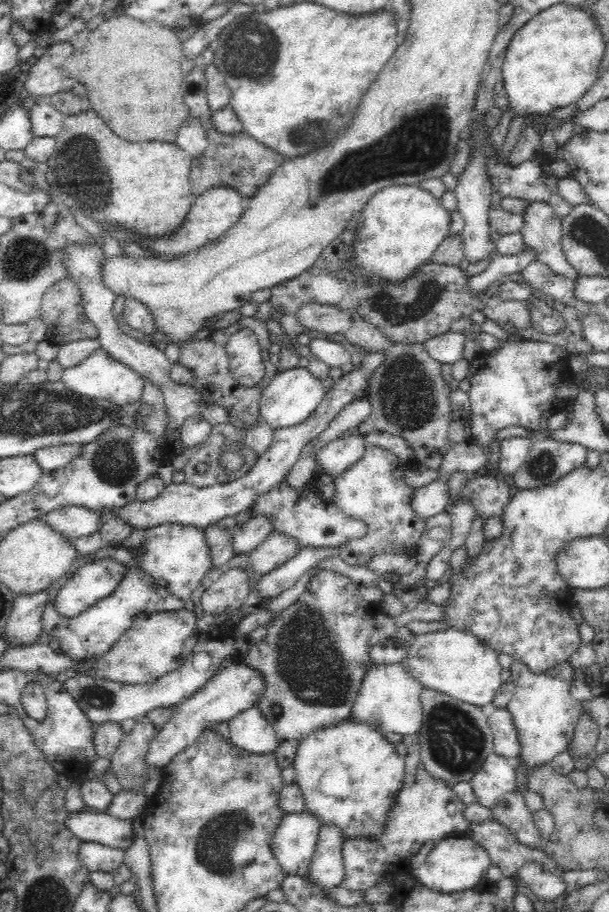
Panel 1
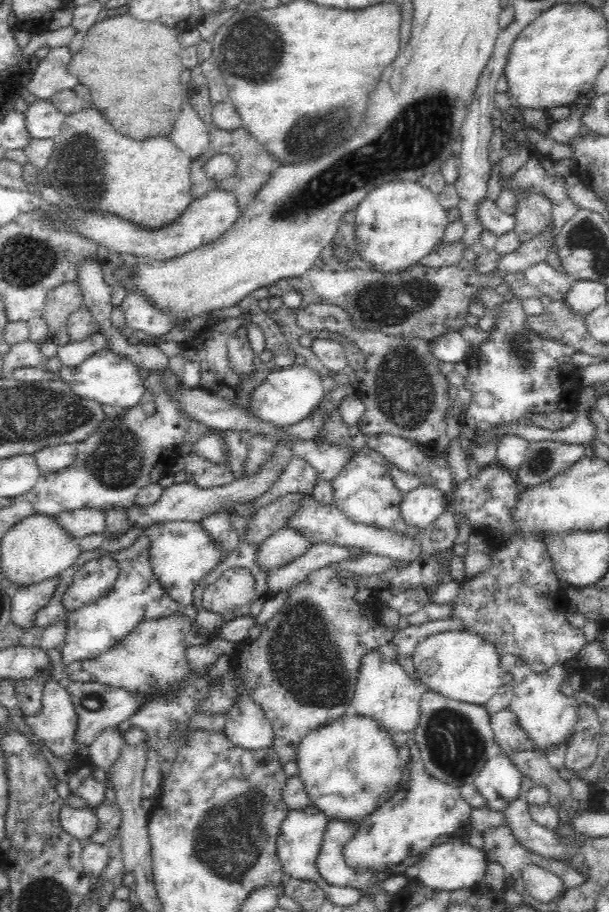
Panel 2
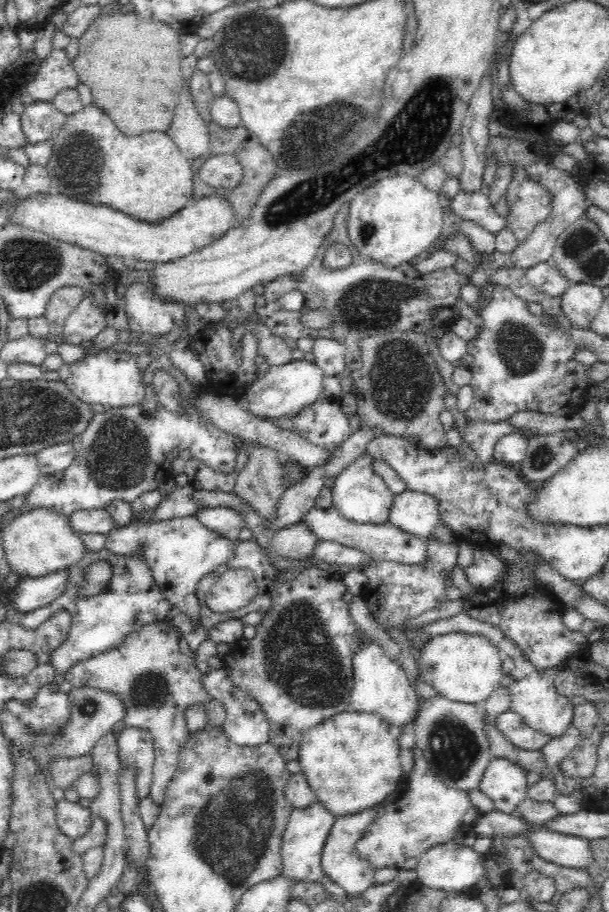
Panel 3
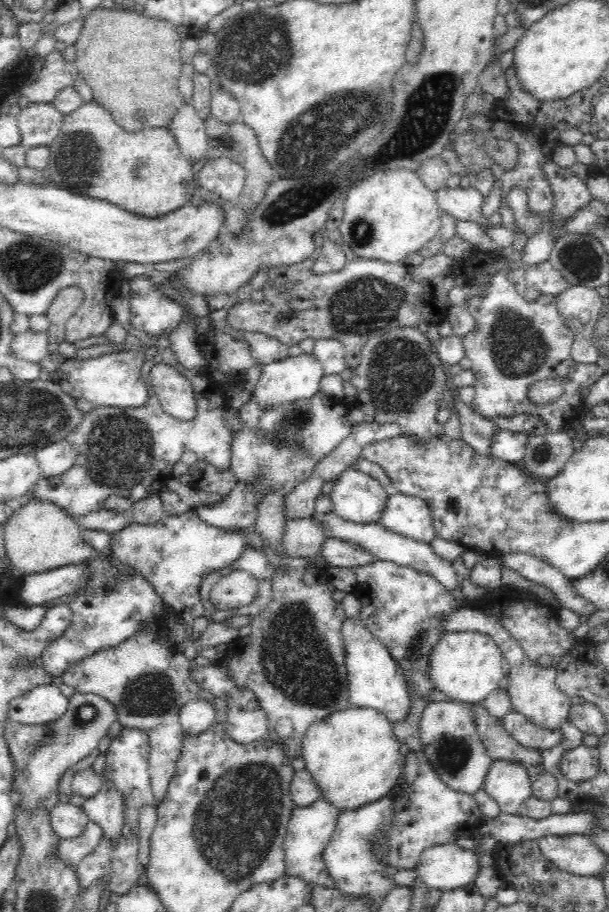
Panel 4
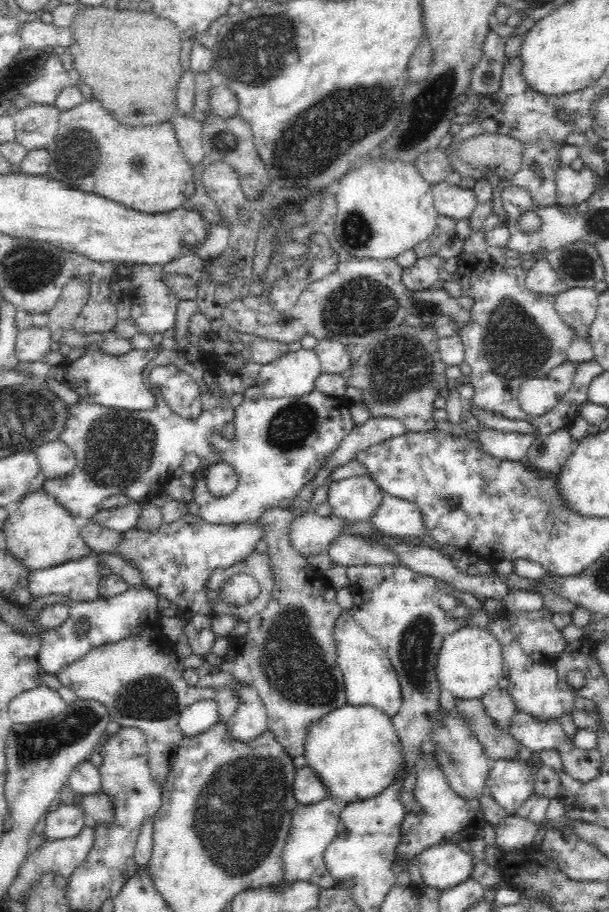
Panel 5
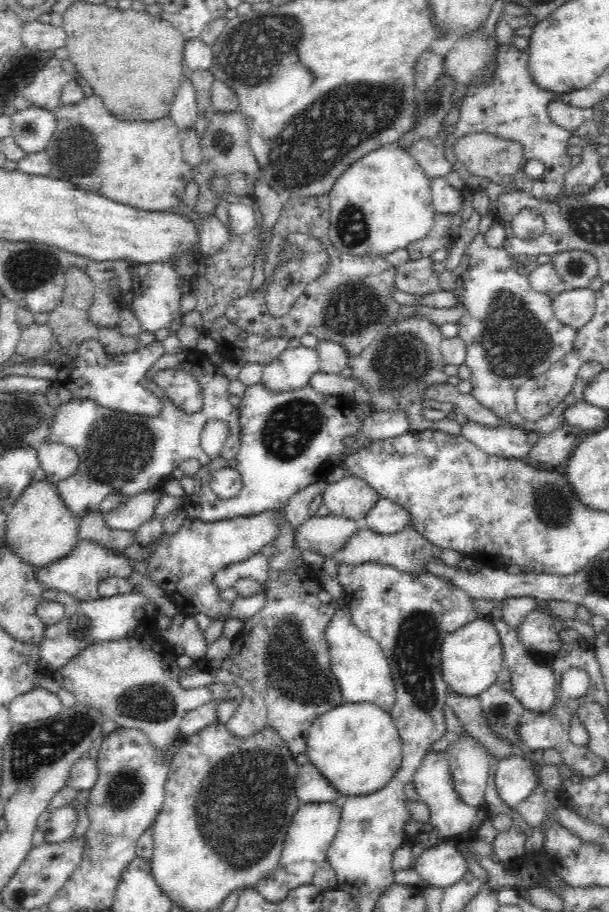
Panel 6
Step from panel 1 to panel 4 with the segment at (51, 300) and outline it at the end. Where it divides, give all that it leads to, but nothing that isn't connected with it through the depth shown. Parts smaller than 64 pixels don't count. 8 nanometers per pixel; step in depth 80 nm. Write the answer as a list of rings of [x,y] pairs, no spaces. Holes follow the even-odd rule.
[[[75,285],[58,291],[56,298],[47,310],[47,317],[50,320],[47,330],[49,342],[60,345],[66,341],[66,324],[77,313],[84,300],[84,292]]]

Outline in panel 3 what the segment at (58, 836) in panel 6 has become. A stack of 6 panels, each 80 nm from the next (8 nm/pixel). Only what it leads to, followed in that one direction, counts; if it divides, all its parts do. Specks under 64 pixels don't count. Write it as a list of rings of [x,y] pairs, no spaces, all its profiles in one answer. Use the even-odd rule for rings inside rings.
[[[60,800],[55,809],[58,829],[70,839],[86,834],[91,826],[92,815],[85,802],[68,802]]]

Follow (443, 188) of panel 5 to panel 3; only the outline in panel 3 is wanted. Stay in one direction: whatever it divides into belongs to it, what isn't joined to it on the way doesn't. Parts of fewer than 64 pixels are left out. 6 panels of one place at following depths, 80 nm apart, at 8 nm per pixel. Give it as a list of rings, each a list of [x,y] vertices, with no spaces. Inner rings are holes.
[[[460,189],[454,194],[454,198],[447,202],[447,206],[460,220],[471,220],[488,232],[496,233],[506,226],[506,217],[498,216],[492,209],[484,190],[464,192]]]

